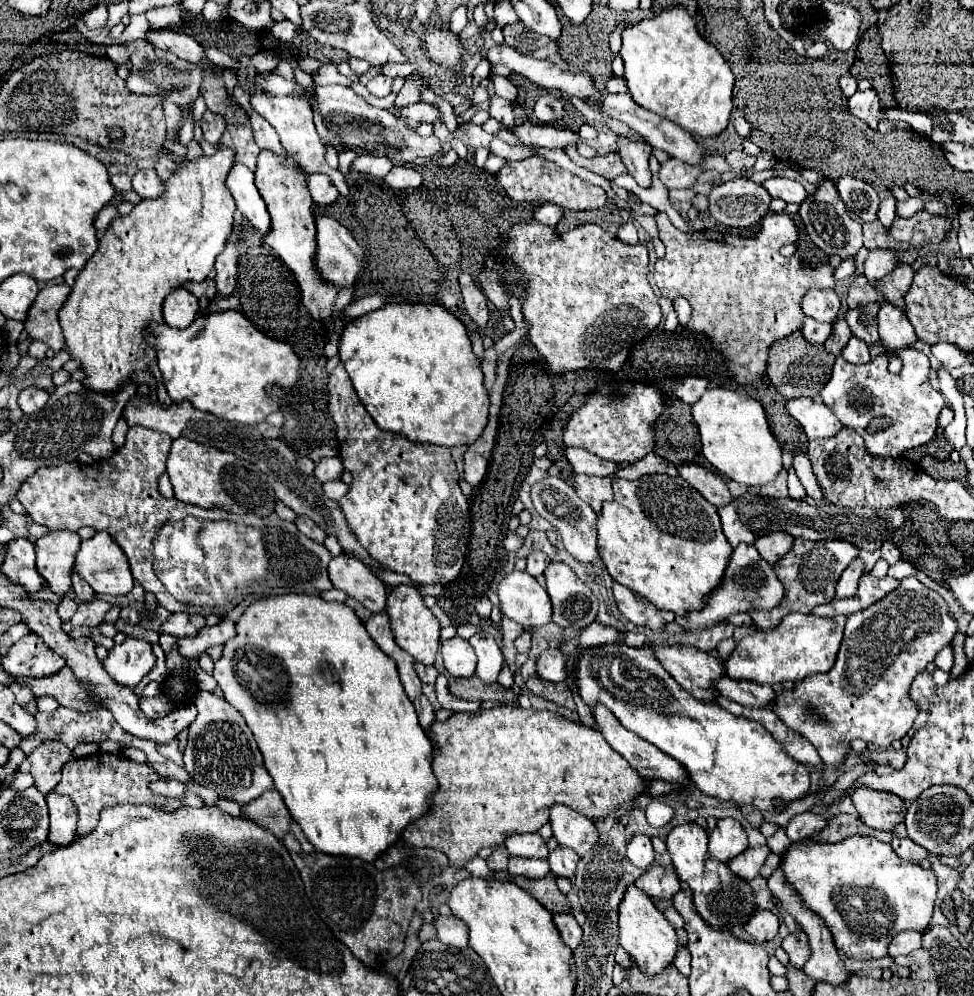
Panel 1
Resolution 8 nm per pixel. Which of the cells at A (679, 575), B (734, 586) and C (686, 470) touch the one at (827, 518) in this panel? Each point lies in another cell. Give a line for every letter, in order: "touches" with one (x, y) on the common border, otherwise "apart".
A: touches (722, 530)
B: touches (744, 543)
C: touches (726, 504)

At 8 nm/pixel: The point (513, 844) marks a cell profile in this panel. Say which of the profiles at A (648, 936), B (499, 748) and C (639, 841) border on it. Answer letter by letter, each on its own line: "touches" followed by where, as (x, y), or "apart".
A: apart
B: touches (519, 833)
C: apart

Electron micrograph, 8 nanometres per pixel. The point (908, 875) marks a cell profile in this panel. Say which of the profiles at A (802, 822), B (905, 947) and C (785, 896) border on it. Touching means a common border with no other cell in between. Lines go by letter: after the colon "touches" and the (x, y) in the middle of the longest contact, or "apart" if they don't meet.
A: touches (801, 839)
B: touches (899, 933)
C: touches (809, 907)

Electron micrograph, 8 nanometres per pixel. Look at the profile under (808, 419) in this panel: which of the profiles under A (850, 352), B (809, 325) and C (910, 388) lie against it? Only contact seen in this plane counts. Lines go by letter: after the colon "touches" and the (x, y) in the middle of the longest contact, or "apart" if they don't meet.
A: apart
B: apart
C: touches (832, 412)

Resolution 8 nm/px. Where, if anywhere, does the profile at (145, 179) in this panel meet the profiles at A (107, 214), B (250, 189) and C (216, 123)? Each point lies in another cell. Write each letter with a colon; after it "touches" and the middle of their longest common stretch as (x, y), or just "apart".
A: apart
B: apart
C: apart

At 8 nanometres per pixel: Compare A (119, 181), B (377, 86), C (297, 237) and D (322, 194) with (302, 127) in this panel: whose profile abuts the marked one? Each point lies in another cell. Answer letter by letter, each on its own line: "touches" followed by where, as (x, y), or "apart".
A: apart
B: apart
C: touches (296, 165)
D: touches (317, 172)

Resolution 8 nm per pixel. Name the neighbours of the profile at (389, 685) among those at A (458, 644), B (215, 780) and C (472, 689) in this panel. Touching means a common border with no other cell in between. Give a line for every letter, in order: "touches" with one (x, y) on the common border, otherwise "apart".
A: apart
B: touches (254, 738)
C: apart

